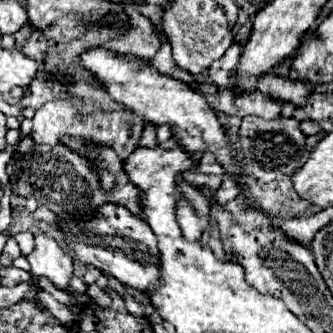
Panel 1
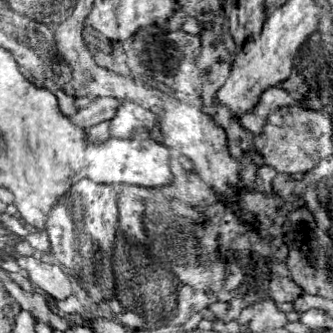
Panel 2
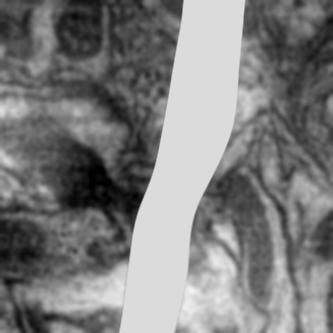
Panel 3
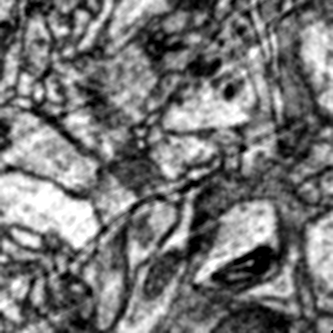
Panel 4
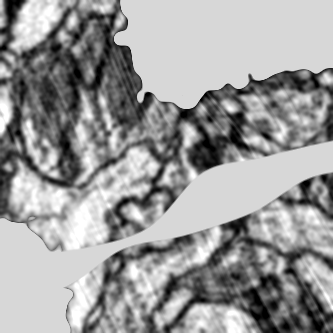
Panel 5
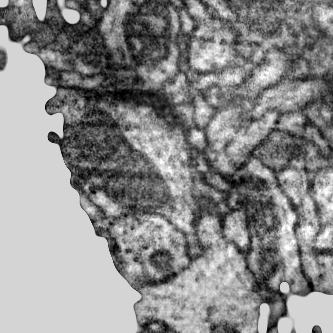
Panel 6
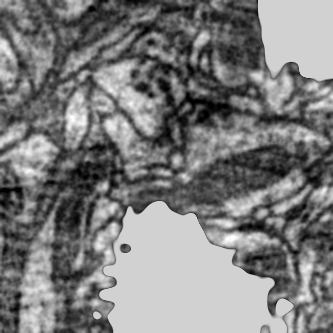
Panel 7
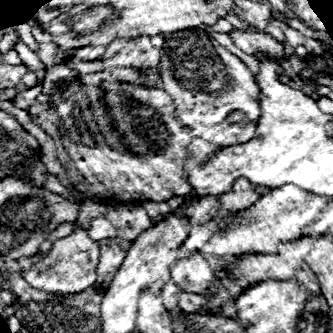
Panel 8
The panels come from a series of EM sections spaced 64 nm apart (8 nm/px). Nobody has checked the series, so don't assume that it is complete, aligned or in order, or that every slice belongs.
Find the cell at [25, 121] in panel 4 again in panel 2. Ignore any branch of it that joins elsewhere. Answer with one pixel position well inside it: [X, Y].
[80, 227]

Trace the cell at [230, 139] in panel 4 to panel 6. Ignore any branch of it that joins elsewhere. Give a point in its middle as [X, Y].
[295, 123]

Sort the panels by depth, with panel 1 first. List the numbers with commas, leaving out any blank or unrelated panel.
1, 2, 5, 8, 6, 3, 7, 4

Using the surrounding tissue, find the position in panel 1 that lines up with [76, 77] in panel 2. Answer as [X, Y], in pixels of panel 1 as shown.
[255, 232]

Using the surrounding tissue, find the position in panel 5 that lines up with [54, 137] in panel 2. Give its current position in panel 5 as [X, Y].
[73, 233]

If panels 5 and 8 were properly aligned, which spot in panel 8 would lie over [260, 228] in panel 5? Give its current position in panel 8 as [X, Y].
[155, 264]

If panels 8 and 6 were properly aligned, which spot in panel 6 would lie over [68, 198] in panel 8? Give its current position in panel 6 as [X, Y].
[151, 78]

